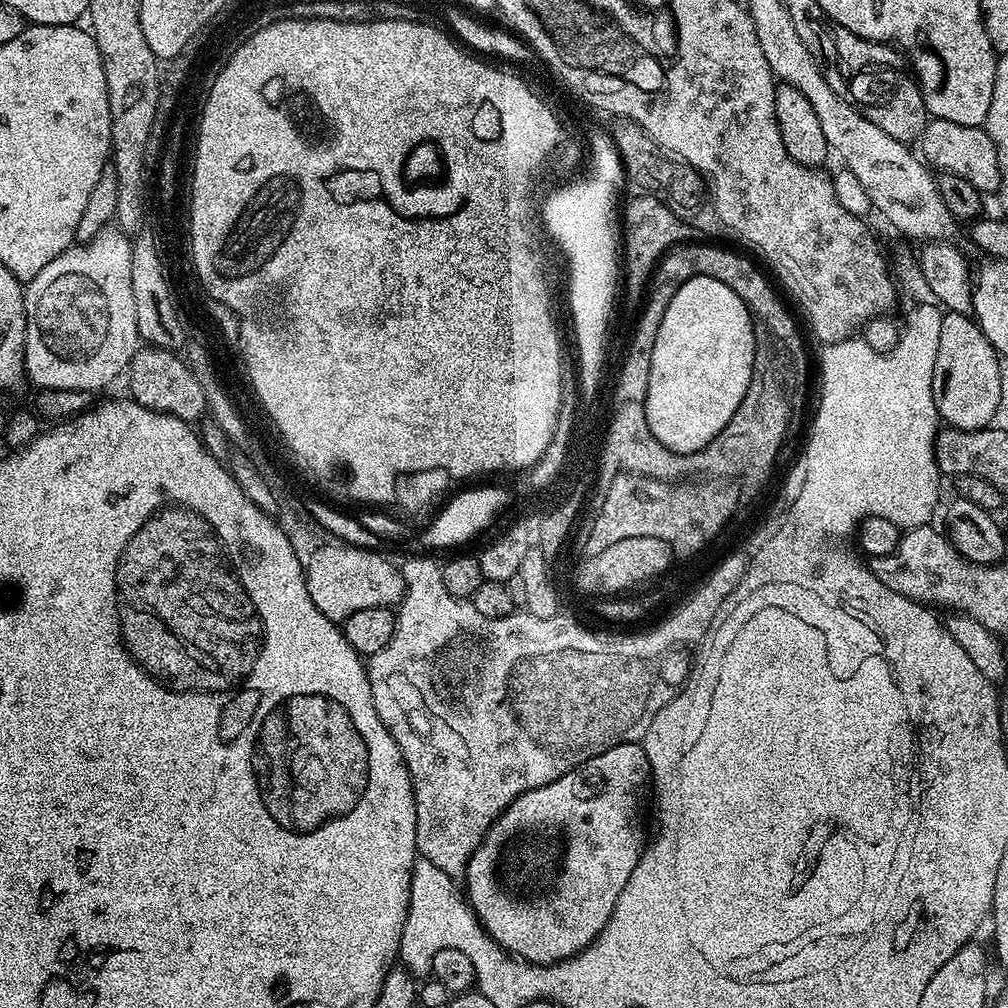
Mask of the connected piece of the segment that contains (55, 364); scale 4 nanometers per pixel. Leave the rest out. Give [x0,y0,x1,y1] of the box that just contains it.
[24,226,142,394]

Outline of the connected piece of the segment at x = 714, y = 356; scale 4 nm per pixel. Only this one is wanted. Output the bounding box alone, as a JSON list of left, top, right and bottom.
[643,276,756,453]

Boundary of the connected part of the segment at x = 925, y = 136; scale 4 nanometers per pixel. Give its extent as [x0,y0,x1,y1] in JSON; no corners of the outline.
[918,119,1000,194]

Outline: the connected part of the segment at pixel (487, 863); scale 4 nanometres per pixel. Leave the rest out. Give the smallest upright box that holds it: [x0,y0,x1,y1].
[466,743,650,964]

